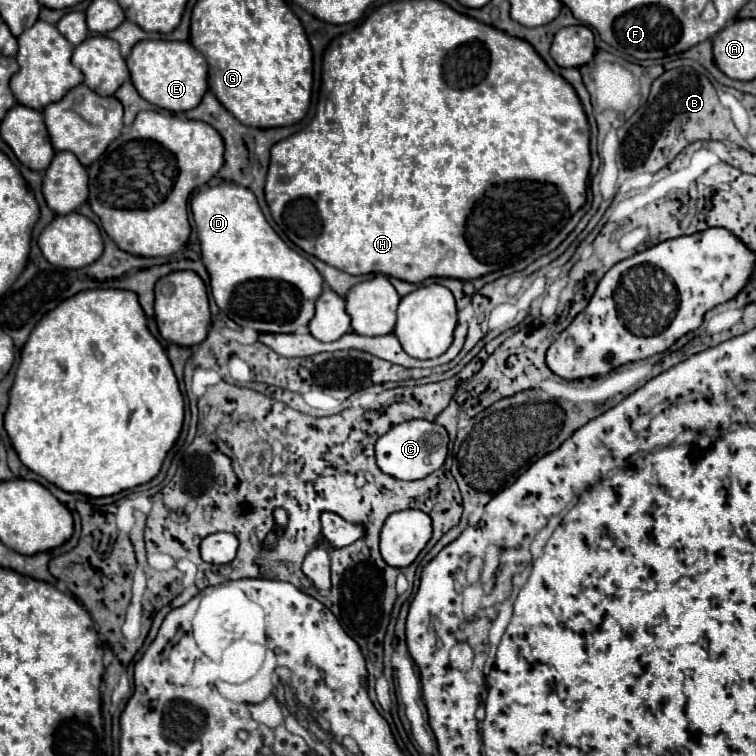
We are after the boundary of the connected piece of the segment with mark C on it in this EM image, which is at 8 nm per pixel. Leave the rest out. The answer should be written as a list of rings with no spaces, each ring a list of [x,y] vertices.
[[[412,419],[412,421],[400,423],[400,425],[394,425],[388,433],[384,433],[376,441],[374,451],[376,451],[376,463],[384,475],[390,475],[390,477],[402,479],[402,481],[424,479],[426,475],[430,475],[432,471],[442,467],[442,463],[446,459],[446,451],[448,451],[448,433],[438,423]]]

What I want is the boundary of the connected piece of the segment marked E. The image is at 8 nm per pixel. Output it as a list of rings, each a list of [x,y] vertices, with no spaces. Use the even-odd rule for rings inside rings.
[[[140,41],[134,45],[126,63],[136,91],[160,109],[172,113],[194,109],[208,91],[208,63],[188,41]]]

